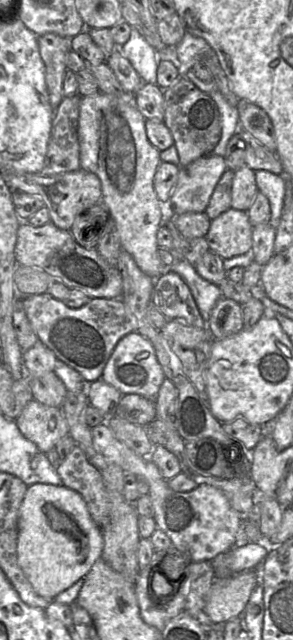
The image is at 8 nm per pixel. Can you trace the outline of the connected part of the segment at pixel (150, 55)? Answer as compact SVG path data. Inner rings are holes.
M132 27L129 39L118 47L144 82L156 83L159 63L157 51L136 28Z

